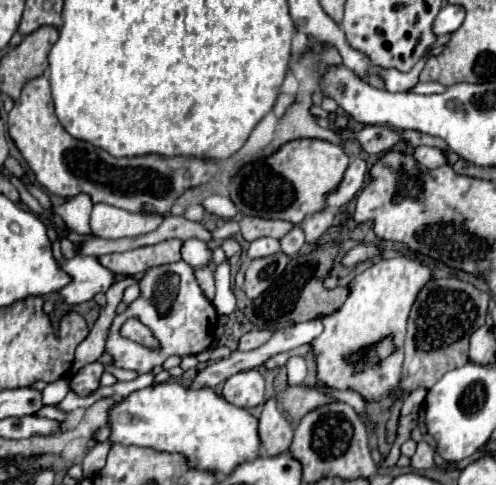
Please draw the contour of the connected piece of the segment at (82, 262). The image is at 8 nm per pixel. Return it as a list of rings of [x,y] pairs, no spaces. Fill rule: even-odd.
[[[78,254],[72,260],[64,260],[62,268],[72,276],[72,282],[60,290],[68,304],[92,300],[94,294],[106,292],[114,284],[114,272],[104,268],[96,256]]]

